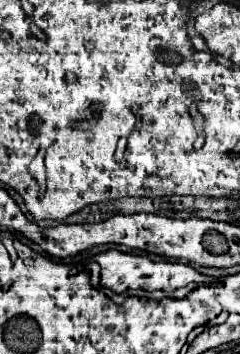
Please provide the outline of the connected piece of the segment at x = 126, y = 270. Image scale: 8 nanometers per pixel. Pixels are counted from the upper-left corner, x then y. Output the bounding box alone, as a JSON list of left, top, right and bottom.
[93,249,205,293]

